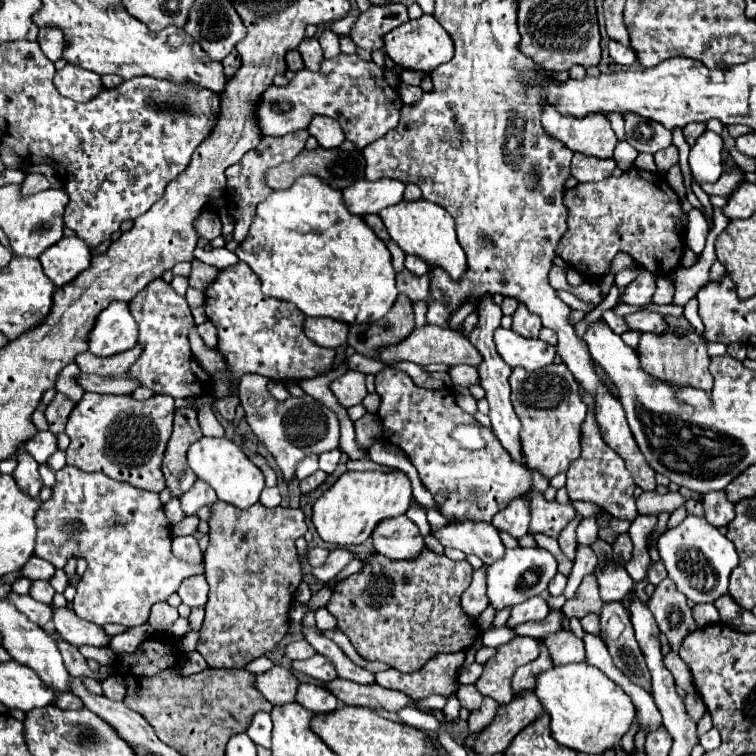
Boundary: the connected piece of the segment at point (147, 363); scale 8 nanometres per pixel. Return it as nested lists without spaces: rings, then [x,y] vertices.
[[[154,280],[142,292],[138,292],[138,296],[134,296],[128,306],[140,330],[138,342],[144,346],[142,356],[128,372],[136,376],[146,388],[158,394],[168,394],[172,398],[190,398],[190,392],[194,396],[194,386],[200,388],[200,392],[202,388],[208,388],[208,372],[196,362],[190,352],[188,330],[194,326],[194,320],[186,298],[178,296],[164,280]]]

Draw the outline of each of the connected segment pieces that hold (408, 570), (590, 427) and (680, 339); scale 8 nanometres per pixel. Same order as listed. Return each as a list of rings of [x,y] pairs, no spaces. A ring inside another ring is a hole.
[[[424,548],[416,560],[390,560],[382,554],[374,554],[360,572],[336,584],[326,610],[336,618],[338,630],[350,638],[362,658],[382,660],[400,672],[416,672],[436,654],[466,650],[478,638],[480,630],[476,622],[460,608],[460,596],[470,586],[470,580],[472,566],[466,560],[454,562],[430,552],[428,548]]]
[[[578,388],[578,394],[580,394],[582,402],[588,406],[588,416],[582,422],[582,456],[578,460],[574,460],[566,472],[566,490],[568,490],[570,502],[576,502],[576,500],[594,502],[616,518],[634,520],[638,516],[636,500],[632,496],[632,492],[636,488],[634,478],[626,470],[624,460],[602,440],[600,428],[598,428],[598,424],[594,424],[594,400],[590,400],[590,396],[586,396],[586,392],[582,392],[582,388]]]
[[[666,316],[666,320],[668,320],[668,330],[664,334],[646,332],[640,338],[638,348],[642,350],[642,354],[640,354],[642,370],[648,372],[654,378],[660,378],[662,382],[670,382],[670,384],[676,384],[680,388],[682,386],[692,386],[692,388],[700,388],[704,392],[710,392],[714,380],[708,372],[710,356],[706,352],[706,344],[692,330],[692,326],[688,324],[688,320],[684,316],[682,318]]]

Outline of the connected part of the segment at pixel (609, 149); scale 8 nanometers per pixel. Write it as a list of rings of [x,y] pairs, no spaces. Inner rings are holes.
[[[546,106],[542,112],[542,128],[548,136],[562,142],[572,152],[582,152],[594,158],[612,158],[618,144],[610,122],[602,114],[590,114],[586,118],[566,118],[556,108]]]

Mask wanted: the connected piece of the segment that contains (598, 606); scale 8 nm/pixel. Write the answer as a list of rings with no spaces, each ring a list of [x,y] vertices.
[[[594,574],[583,578],[580,587],[577,589],[576,597],[569,599],[564,604],[562,612],[568,618],[583,618],[587,614],[596,614],[602,612],[602,600],[598,596],[598,582]]]

